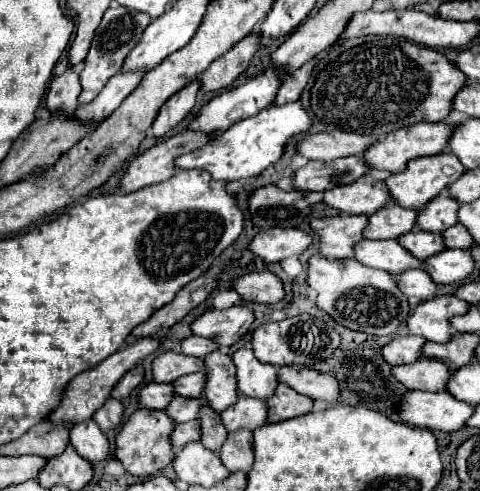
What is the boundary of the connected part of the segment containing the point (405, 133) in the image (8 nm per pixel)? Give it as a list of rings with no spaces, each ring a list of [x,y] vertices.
[[[419,123],[419,125],[403,127],[403,129],[397,129],[395,133],[389,133],[385,141],[377,141],[375,145],[371,145],[371,149],[363,153],[363,157],[367,157],[367,163],[373,169],[385,169],[391,173],[399,173],[407,167],[411,159],[441,153],[449,145],[453,131],[455,131],[455,125],[447,125],[447,123]]]

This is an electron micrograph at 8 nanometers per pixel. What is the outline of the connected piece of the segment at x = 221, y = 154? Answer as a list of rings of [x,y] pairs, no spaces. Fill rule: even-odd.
[[[301,101],[285,103],[285,105],[271,105],[257,113],[255,117],[243,119],[229,127],[225,133],[211,137],[211,141],[203,149],[195,149],[177,159],[179,169],[205,169],[217,181],[239,181],[243,177],[259,175],[271,163],[279,161],[285,153],[289,139],[307,133],[311,129],[311,117],[303,109]]]

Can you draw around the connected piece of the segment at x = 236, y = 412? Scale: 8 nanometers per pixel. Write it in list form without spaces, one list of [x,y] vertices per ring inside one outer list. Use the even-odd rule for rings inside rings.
[[[239,395],[239,401],[231,409],[223,411],[221,417],[229,433],[239,431],[239,429],[253,431],[267,423],[267,403],[263,399]]]

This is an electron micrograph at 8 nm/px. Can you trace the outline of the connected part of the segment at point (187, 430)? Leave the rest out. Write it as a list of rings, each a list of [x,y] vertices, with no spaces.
[[[187,421],[183,425],[175,427],[175,435],[171,435],[171,443],[175,445],[175,449],[183,449],[187,443],[199,441],[201,437],[201,423],[199,421]]]

